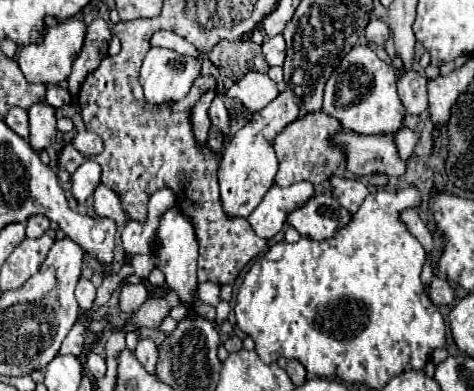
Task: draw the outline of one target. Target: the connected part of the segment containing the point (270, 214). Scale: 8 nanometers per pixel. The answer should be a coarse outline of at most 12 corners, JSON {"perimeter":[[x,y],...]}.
{"perimeter":[[311,182],[273,186],[249,214],[259,238],[271,240],[285,218],[313,196]]}

